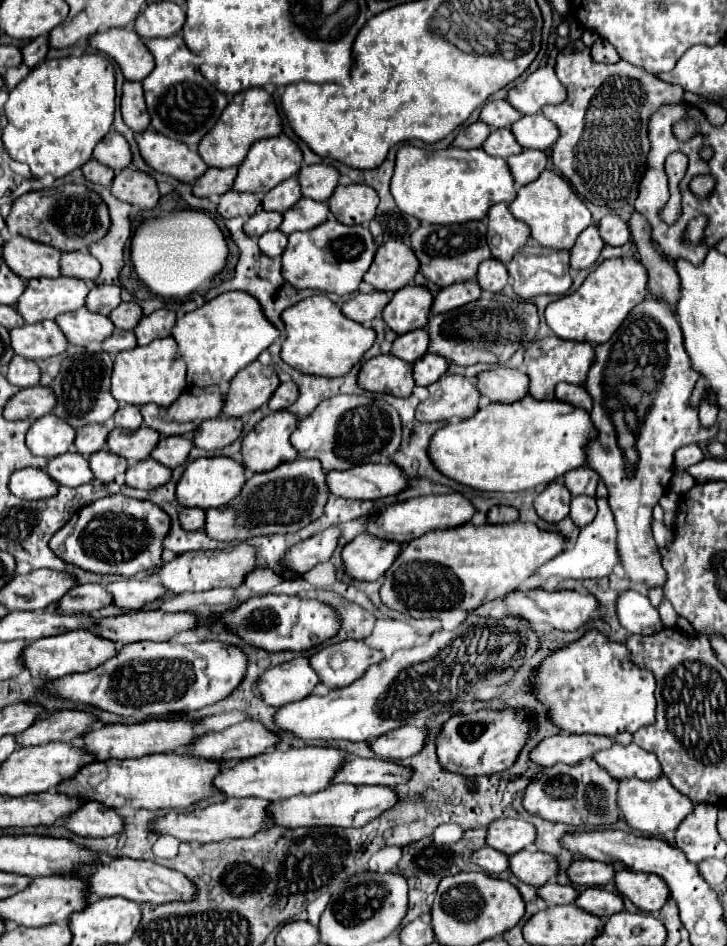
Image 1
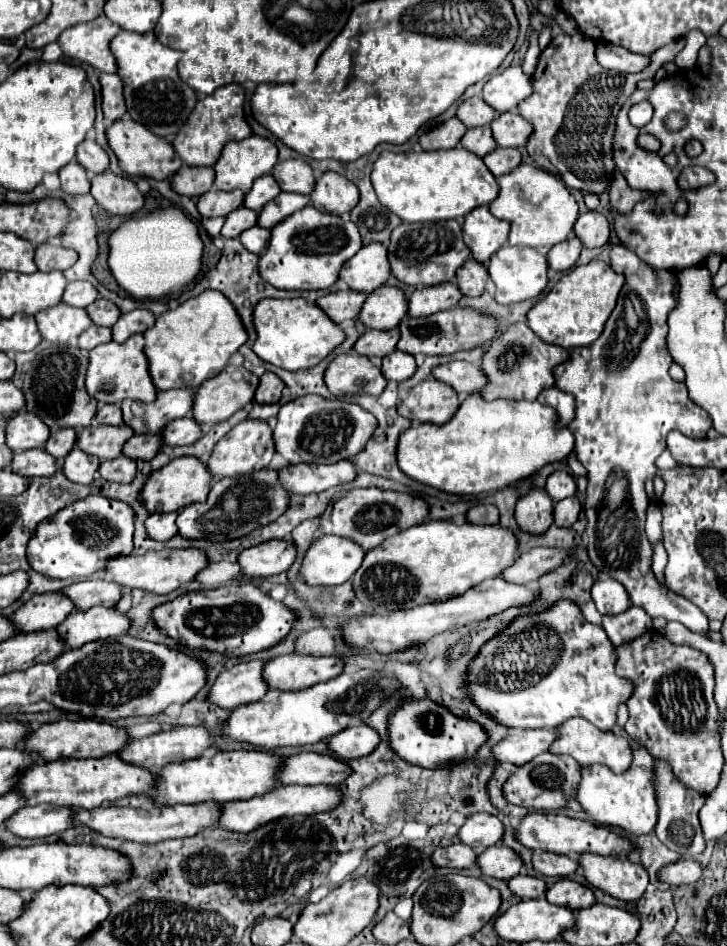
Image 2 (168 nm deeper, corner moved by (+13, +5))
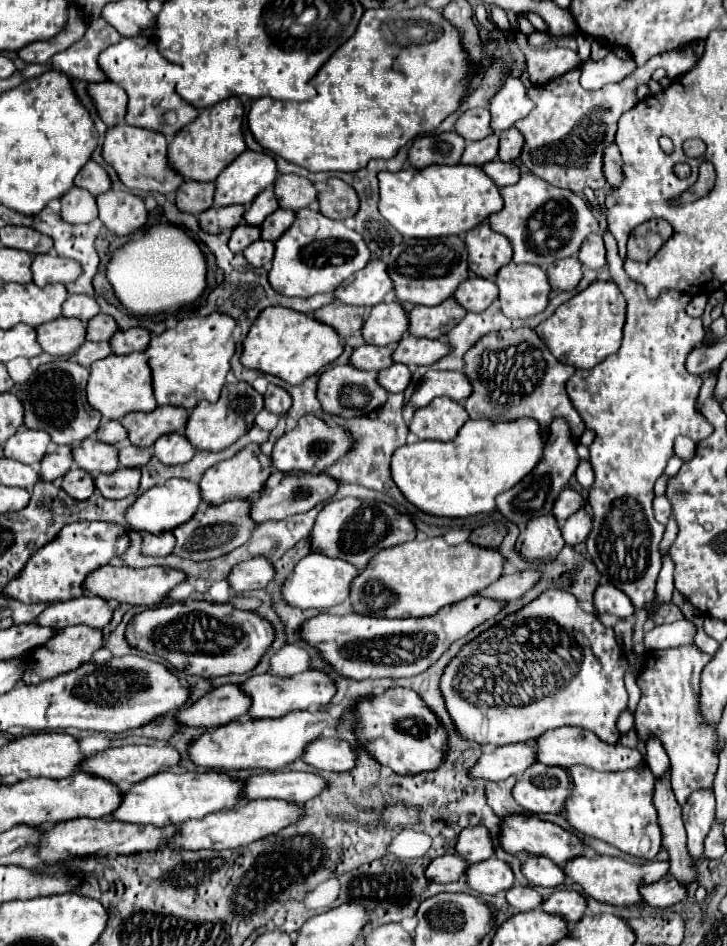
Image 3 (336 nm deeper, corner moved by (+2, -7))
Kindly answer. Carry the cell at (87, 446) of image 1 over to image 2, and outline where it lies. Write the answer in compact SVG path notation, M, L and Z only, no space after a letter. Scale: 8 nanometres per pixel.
M60 429L58 433L52 433L50 439L46 441L46 451L58 459L64 457L70 449L74 447L74 429Z

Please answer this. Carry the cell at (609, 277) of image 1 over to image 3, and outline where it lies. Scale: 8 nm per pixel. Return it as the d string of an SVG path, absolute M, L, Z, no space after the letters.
M593 281L585 291L577 293L545 319L535 331L551 353L567 365L577 369L591 369L621 345L625 325L625 297L617 291L613 281Z

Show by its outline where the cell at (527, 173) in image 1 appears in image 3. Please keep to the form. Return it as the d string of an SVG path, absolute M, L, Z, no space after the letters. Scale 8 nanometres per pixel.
M491 161L491 163L485 163L483 169L487 171L487 175L499 185L499 187L505 187L505 185L511 185L511 183L517 183L519 181L519 167L515 163L505 163L505 161Z

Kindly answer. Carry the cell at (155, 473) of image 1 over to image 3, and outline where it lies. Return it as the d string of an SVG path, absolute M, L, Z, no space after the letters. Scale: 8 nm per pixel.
M117 469L109 475L97 475L95 485L107 499L123 499L129 495L135 495L139 491L139 469Z

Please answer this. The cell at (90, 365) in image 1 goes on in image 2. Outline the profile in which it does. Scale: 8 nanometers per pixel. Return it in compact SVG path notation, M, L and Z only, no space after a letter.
M74 343L52 345L42 349L32 367L22 375L22 391L26 397L26 409L38 415L50 429L56 427L86 427L96 415L96 399L86 393L84 377L86 377L88 357Z

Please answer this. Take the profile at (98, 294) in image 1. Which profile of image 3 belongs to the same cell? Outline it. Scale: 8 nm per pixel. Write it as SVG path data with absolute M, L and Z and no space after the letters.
M69 295L67 301L63 303L63 315L65 317L77 317L81 321L89 321L99 313L99 305L95 297L89 295Z

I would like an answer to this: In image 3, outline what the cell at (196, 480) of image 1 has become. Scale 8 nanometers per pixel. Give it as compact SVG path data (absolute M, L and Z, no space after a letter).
M169 479L161 485L155 485L151 487L149 491L145 491L143 495L137 497L137 501L127 509L127 523L137 529L137 531L143 531L143 533L167 533L167 531L173 531L173 527L179 527L181 523L189 521L195 511L199 509L201 505L201 489L197 483L191 483L191 481L185 481L185 479Z

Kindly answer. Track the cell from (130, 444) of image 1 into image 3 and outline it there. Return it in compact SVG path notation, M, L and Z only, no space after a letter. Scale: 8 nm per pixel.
M97 437L85 439L79 447L73 447L73 459L77 467L99 475L117 471L117 447L109 443L101 443Z

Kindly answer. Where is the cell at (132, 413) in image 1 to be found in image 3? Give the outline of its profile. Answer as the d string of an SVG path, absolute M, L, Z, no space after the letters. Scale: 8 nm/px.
M103 421L97 429L97 437L105 443L111 443L111 445L119 445L119 443L127 441L125 427L121 427L119 421Z

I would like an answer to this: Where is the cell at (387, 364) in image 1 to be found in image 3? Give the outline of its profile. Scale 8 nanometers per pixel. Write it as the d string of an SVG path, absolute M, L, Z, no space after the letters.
M333 365L331 369L327 369L321 375L319 389L317 389L317 397L323 405L323 409L327 413L339 415L343 419L361 417L361 415L369 415L369 413L377 411L379 407L385 405L387 395L389 393L377 383L375 371L361 371L361 369L355 369L353 365Z

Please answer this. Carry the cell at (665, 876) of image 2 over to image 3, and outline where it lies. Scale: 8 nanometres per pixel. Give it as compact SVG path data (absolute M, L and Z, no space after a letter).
M667 873L659 883L651 883L641 887L643 901L651 907L673 907L687 897L687 887L681 887L671 873Z

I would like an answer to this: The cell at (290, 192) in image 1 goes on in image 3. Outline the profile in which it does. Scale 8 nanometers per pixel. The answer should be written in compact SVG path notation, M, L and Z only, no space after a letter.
M265 189L263 193L257 195L257 199L251 203L249 211L245 211L245 221L249 225L261 225L265 221L265 217L273 211L279 209L279 203L273 195L273 189Z

